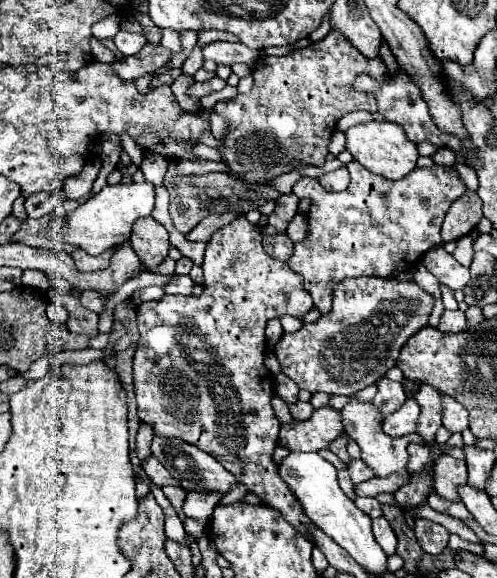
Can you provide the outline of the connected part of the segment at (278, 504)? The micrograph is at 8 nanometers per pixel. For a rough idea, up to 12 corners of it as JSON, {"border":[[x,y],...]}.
{"border":[[244,216],[204,292],[138,306],[138,418],[302,532],[272,460],[270,318],[312,308]]}

